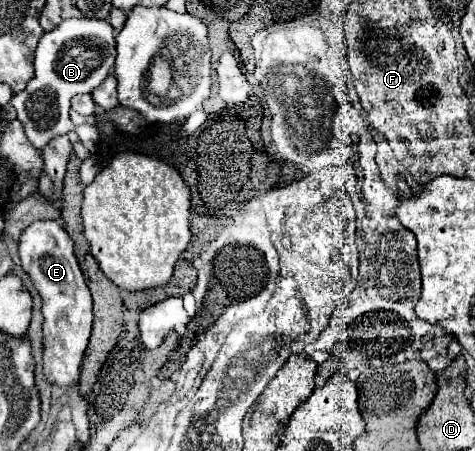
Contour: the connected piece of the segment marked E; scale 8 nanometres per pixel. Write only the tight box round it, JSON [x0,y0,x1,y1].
[18,219,92,387]

